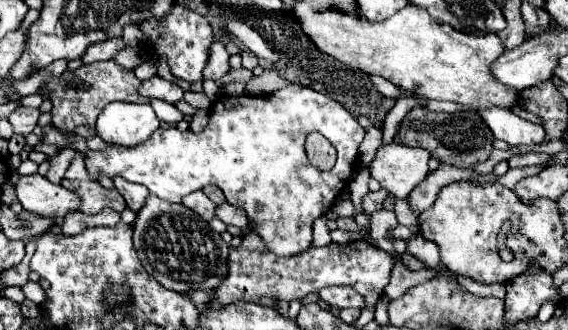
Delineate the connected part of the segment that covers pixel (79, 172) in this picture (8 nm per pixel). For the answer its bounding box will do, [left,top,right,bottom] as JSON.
[60,152,126,214]

